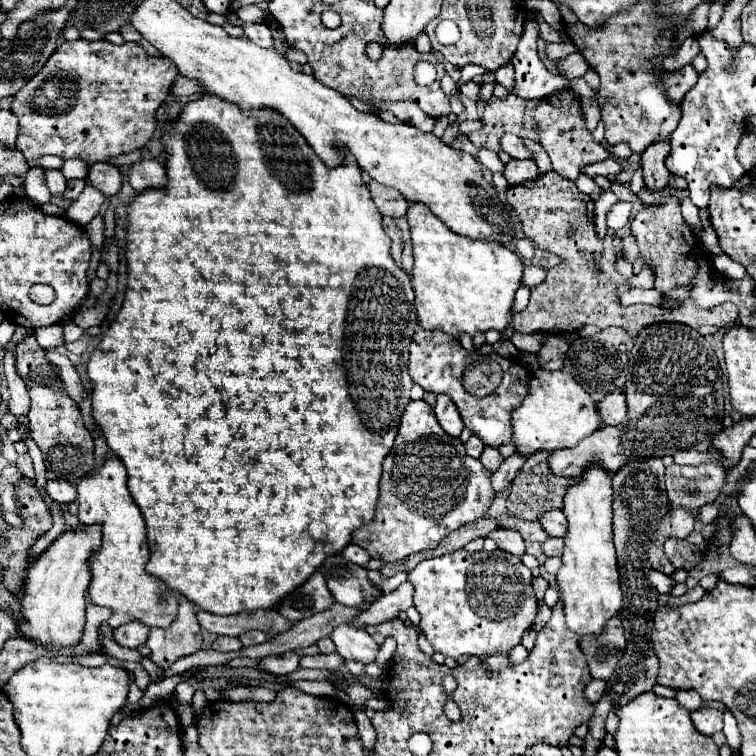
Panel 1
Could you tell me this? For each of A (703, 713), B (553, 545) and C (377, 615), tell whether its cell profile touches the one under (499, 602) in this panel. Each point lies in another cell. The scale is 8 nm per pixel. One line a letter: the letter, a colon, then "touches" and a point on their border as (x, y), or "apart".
A: apart
B: apart
C: touches (412, 590)

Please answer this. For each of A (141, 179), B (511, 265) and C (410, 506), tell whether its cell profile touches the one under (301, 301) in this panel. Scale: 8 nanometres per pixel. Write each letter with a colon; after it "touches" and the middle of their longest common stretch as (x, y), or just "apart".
A: touches (159, 187)
B: touches (414, 300)
C: touches (381, 475)

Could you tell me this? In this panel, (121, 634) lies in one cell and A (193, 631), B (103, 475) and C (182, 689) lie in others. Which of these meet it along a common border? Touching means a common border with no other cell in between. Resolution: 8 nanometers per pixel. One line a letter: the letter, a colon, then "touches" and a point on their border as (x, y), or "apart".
A: touches (148, 635)
B: touches (133, 620)
C: apart

